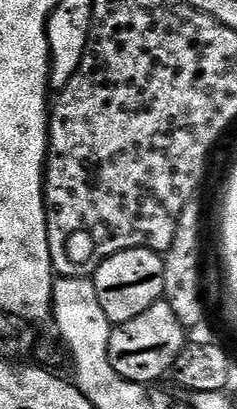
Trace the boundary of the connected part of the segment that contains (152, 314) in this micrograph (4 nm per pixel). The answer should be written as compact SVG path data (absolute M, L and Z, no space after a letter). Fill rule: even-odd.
M154 303L138 317L113 327L108 342L110 366L130 382L152 386L155 380L167 377L173 371L173 364L186 345L184 336L186 329L178 322L174 310L166 303Z

